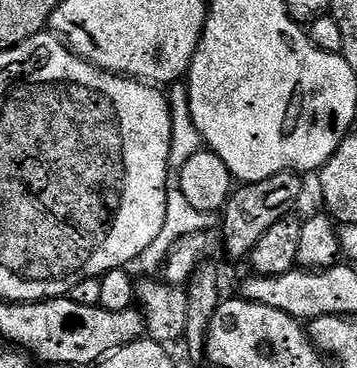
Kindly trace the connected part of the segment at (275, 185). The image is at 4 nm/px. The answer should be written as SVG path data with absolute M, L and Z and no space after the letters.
M278 172L256 184L236 187L221 211L221 248L224 248L233 259L246 261L253 246L257 246L257 241L261 239L261 234L265 234L265 230L273 226L273 222L285 218L294 209L291 207L298 202L299 195L303 192L303 180L304 177L298 172Z

